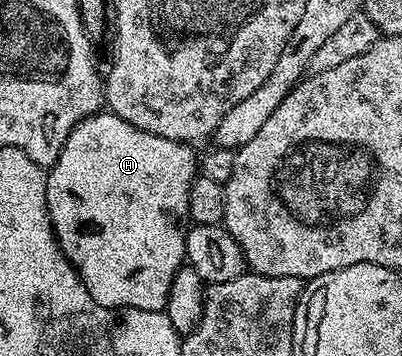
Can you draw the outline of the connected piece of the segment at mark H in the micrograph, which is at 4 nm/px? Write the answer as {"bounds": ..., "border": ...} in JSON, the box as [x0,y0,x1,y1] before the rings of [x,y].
{"bounds":[46,111,198,311],"border":[[[110,111],[95,113],[93,117],[84,117],[70,131],[62,151],[56,162],[47,170],[46,203],[50,215],[50,223],[56,232],[56,242],[64,252],[64,258],[72,264],[72,268],[80,277],[80,282],[90,291],[90,295],[102,307],[107,309],[141,309],[142,311],[163,311],[170,295],[170,283],[174,283],[174,275],[181,265],[185,264],[184,235],[185,230],[180,229],[176,222],[176,213],[187,214],[188,196],[192,182],[198,176],[198,153],[195,153],[191,144],[174,139],[162,139],[158,135],[150,135],[114,115]]]}

